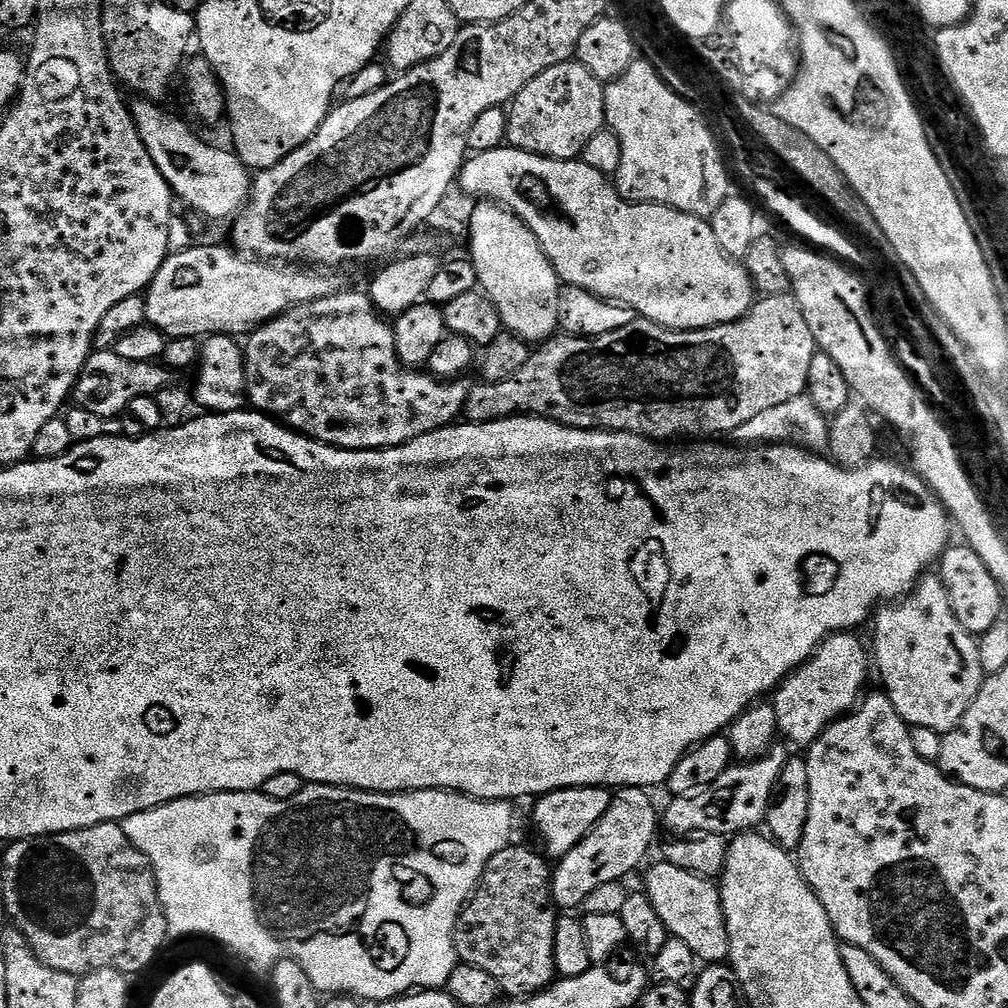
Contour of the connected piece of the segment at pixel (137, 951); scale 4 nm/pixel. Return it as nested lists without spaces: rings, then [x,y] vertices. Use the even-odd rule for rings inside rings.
[[[119,823],[99,824],[89,828],[79,828],[69,832],[56,832],[53,836],[33,836],[31,840],[13,840],[7,845],[4,852],[4,908],[8,916],[13,920],[15,931],[20,932],[26,938],[32,952],[48,968],[59,972],[65,972],[77,978],[83,978],[90,972],[98,970],[110,970],[116,968],[119,972],[133,974],[148,968],[156,960],[156,955],[164,948],[164,943],[170,940],[168,919],[164,913],[164,907],[160,901],[160,887],[156,885],[156,871],[152,869],[152,863],[126,838],[123,827]]]

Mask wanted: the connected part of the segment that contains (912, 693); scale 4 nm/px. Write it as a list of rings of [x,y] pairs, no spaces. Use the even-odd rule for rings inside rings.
[[[925,575],[907,596],[877,608],[875,624],[870,648],[874,653],[874,662],[882,670],[883,691],[890,698],[894,710],[898,710],[901,718],[912,728],[926,726],[926,730],[941,734],[954,730],[958,722],[962,722],[966,710],[970,710],[970,702],[974,702],[983,686],[986,673],[982,670],[982,658],[978,658],[980,646],[977,637],[967,632],[958,618],[954,618],[950,594],[939,575]]]

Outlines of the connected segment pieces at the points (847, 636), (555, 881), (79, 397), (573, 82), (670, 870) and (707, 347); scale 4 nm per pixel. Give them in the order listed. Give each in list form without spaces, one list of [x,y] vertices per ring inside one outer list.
[[[855,631],[834,632],[831,636],[816,647],[816,653],[800,668],[793,670],[775,692],[771,693],[770,703],[774,706],[776,731],[781,737],[789,740],[789,745],[797,744],[800,750],[811,748],[812,743],[826,731],[836,720],[847,716],[865,695],[864,686],[869,683],[868,667],[870,665],[870,652],[862,641],[856,637]]]
[[[621,788],[613,795],[610,802],[610,810],[602,814],[598,826],[570,850],[570,854],[559,857],[552,873],[552,900],[555,902],[557,909],[576,910],[586,902],[586,897],[591,894],[598,886],[606,886],[606,882],[615,880],[623,881],[624,876],[628,876],[644,859],[648,856],[648,851],[652,848],[652,843],[656,840],[656,828],[658,832],[658,808],[652,805],[652,800],[647,791],[643,788]]]
[[[115,350],[110,352],[93,351],[88,357],[84,373],[78,378],[71,399],[75,407],[90,410],[90,414],[98,414],[102,418],[120,418],[125,415],[134,402],[134,398],[157,396],[162,389],[173,383],[174,376],[160,362],[130,362],[126,358],[118,358]]]
[[[575,59],[550,66],[530,82],[507,109],[507,143],[518,150],[551,160],[574,160],[584,155],[586,142],[606,127],[605,85]]]
[[[667,862],[659,863],[649,870],[648,877],[645,878],[642,888],[649,902],[654,906],[658,918],[662,918],[669,937],[686,942],[686,946],[690,946],[690,950],[694,950],[696,957],[705,965],[724,964],[728,959],[730,938],[726,934],[726,918],[722,910],[719,887],[707,876],[695,876],[690,870],[682,870],[678,866]]]
[[[791,294],[764,296],[753,303],[752,308],[741,320],[735,320],[729,324],[719,324],[713,328],[690,330],[689,332],[679,332],[673,328],[638,318],[634,322],[630,322],[630,326],[622,326],[622,330],[614,330],[610,334],[602,334],[601,336],[553,335],[533,351],[532,357],[528,359],[526,366],[522,366],[522,370],[518,370],[518,374],[514,374],[497,384],[473,383],[468,392],[468,400],[464,404],[463,415],[474,424],[485,424],[491,420],[502,420],[505,416],[517,414],[544,416],[548,420],[557,420],[559,424],[568,424],[572,428],[603,428],[606,432],[629,432],[657,442],[672,442],[675,441],[672,440],[675,436],[716,438],[719,437],[716,436],[719,432],[731,434],[738,426],[750,422],[750,418],[755,418],[757,414],[771,410],[773,406],[779,406],[781,402],[790,402],[790,398],[805,395],[808,391],[808,379],[810,378],[810,362],[817,350],[814,334],[810,334],[810,326],[806,323],[806,314],[802,314],[802,306]]]

